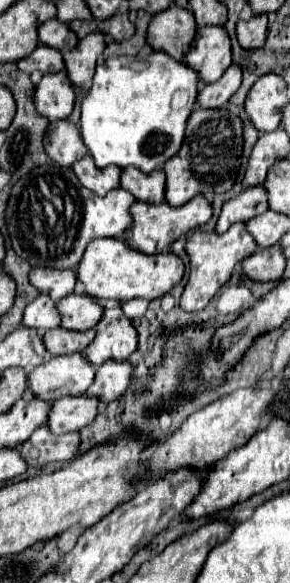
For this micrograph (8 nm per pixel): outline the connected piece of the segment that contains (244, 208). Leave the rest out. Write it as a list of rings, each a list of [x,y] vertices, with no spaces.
[[[263,185],[247,187],[245,191],[241,191],[237,197],[229,199],[223,205],[223,211],[221,211],[219,221],[217,221],[217,233],[225,233],[233,223],[249,221],[251,217],[261,215],[267,209],[269,209],[267,189]]]

